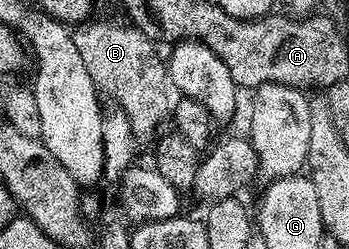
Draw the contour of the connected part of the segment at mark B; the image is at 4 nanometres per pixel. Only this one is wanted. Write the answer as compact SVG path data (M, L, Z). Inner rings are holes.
M86 19L72 29L76 49L87 64L94 86L105 96L117 99L116 107L131 122L133 139L152 141L162 131L161 123L172 117L175 106L183 99L175 82L171 82L166 57L157 53L154 37L143 34L132 23L93 19Z

